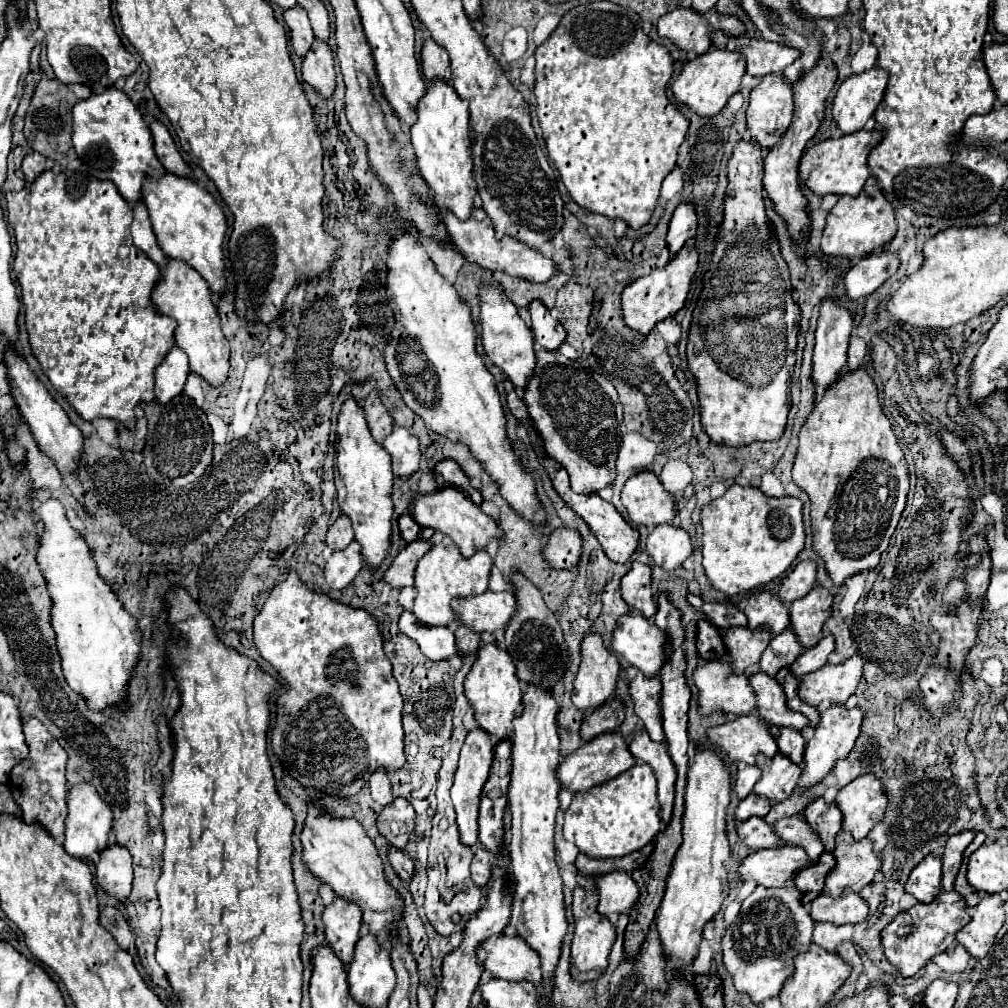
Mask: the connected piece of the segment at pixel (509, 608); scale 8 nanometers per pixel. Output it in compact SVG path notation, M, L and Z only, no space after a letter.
M486 591L470 599L454 599L454 611L458 611L460 621L470 629L484 633L506 629L510 619L518 611L518 603L514 593Z

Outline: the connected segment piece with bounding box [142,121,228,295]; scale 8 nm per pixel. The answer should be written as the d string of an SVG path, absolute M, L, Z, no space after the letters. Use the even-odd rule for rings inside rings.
M152 121L150 131L154 137L156 155L168 171L162 179L146 179L144 189L142 189L144 193L142 199L148 207L152 227L158 237L158 245L166 253L168 259L182 259L194 271L198 271L208 281L212 293L224 295L226 293L226 265L224 265L222 243L228 231L226 215L208 191L200 189L194 181L190 181L192 179L190 165L178 153L168 129L162 123ZM182 177L188 177L188 179L182 179Z

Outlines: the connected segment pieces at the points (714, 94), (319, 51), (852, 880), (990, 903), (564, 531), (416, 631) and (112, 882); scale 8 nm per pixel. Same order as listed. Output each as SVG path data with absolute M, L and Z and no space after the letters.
M710 47L704 55L696 55L690 61L684 63L682 73L678 79L672 83L674 97L688 105L694 113L702 117L712 117L724 109L728 99L740 89L742 77L746 73L746 59L744 55L736 51L726 51L726 49L716 49Z
M318 39L314 41L314 47L306 53L306 59L302 63L302 77L324 99L332 97L336 89L336 73L334 73L332 51L326 43Z
M846 831L838 833L834 857L836 857L836 867L828 873L824 889L830 897L842 895L846 887L860 891L862 887L874 881L874 875L882 867L882 859L874 851L872 841L868 839L854 841L854 837Z
M986 895L974 907L970 923L962 927L962 931L958 931L956 941L964 945L972 957L984 957L1002 925L1004 901L1000 899L1000 895Z
M562 527L548 535L542 549L544 559L554 569L572 569L578 565L582 555L582 537L578 531Z
M410 611L402 613L398 627L404 635L408 635L420 645L420 651L430 661L442 661L450 659L452 655L460 655L454 631L450 627L426 627L418 623L418 619Z
M112 843L100 853L96 865L96 883L118 899L126 899L132 891L132 857L126 847Z

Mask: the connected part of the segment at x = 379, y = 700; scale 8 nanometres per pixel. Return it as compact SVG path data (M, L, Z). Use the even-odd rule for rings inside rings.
M292 571L286 581L278 583L274 587L274 591L266 599L262 611L256 615L256 619L254 619L254 645L260 651L260 655L278 671L282 683L286 685L284 693L280 693L278 699L276 699L276 725L274 725L274 731L272 731L272 749L278 755L278 759L282 761L284 769L294 779L298 779L304 787L312 787L312 789L318 787L316 791L322 791L330 797L352 797L368 783L368 779L370 779L370 775L374 773L376 767L386 767L388 771L396 771L406 763L404 731L402 731L402 719L400 719L404 699L398 693L398 683L392 675L392 663L388 661L388 657L382 649L382 637L380 637L380 631L378 631L378 623L368 611L338 603L324 593L316 593L316 591L308 589L306 583L300 581L296 571Z

